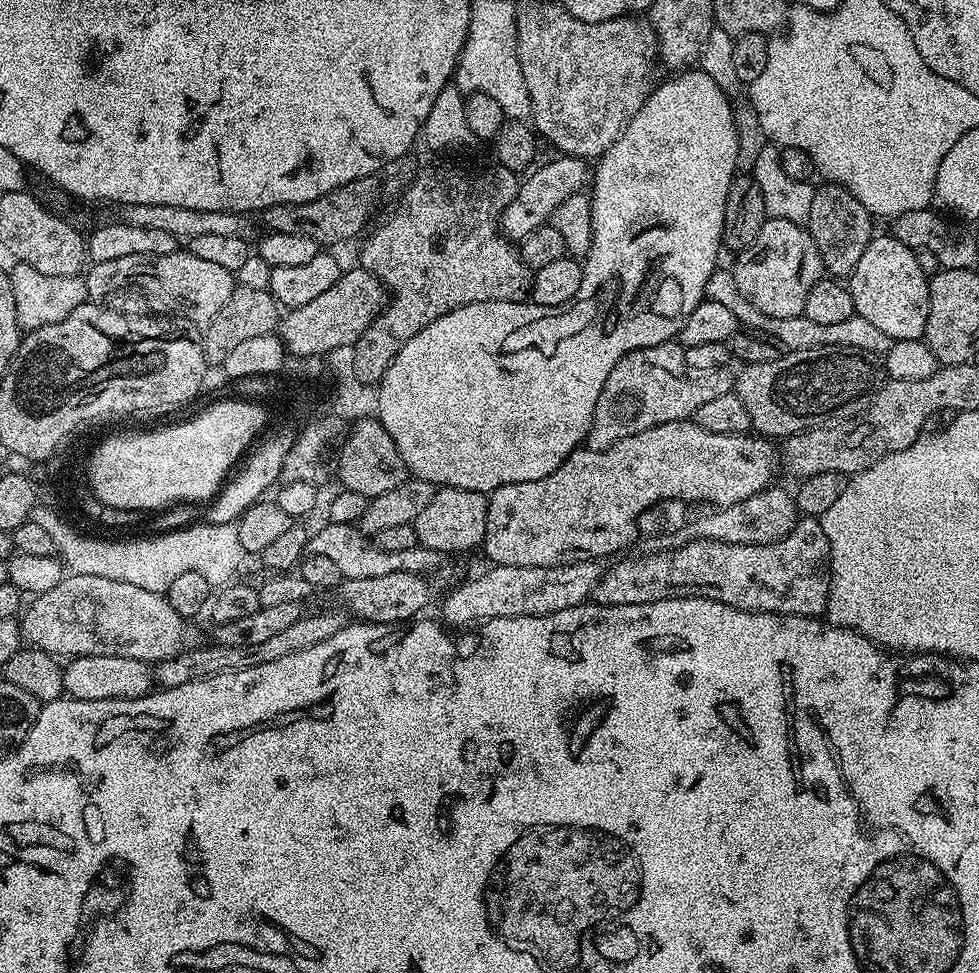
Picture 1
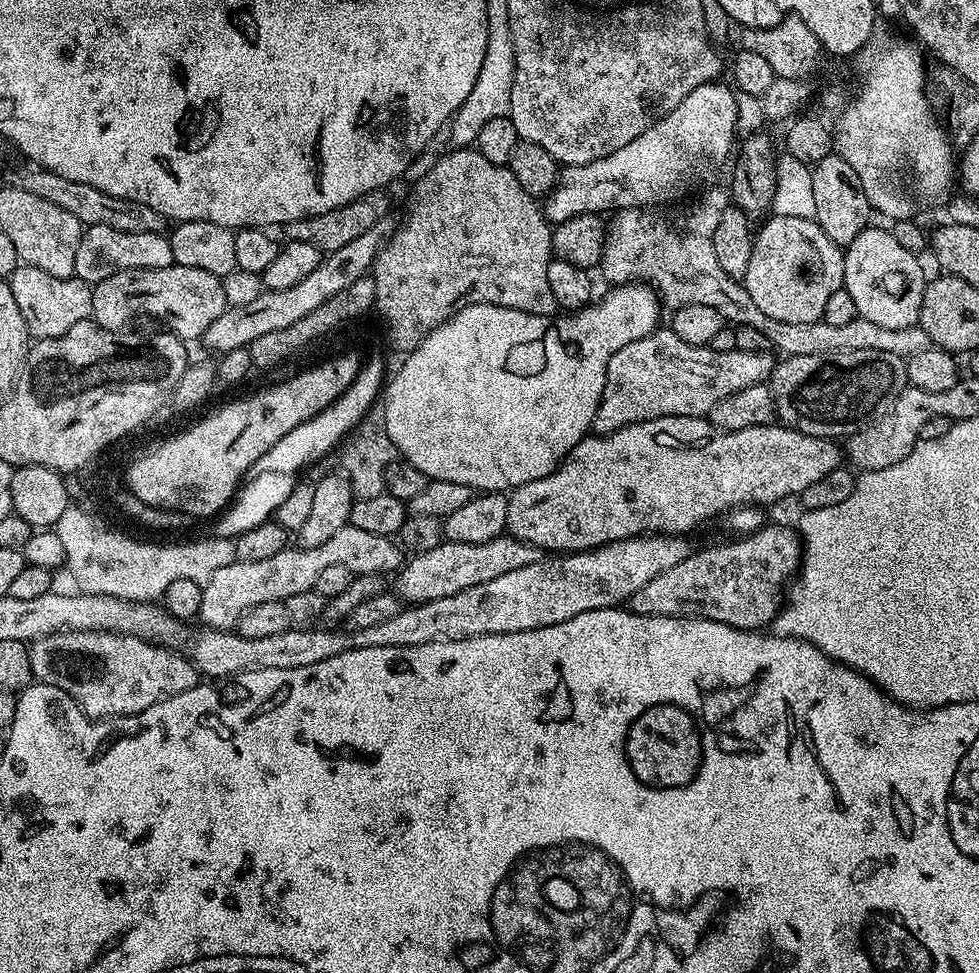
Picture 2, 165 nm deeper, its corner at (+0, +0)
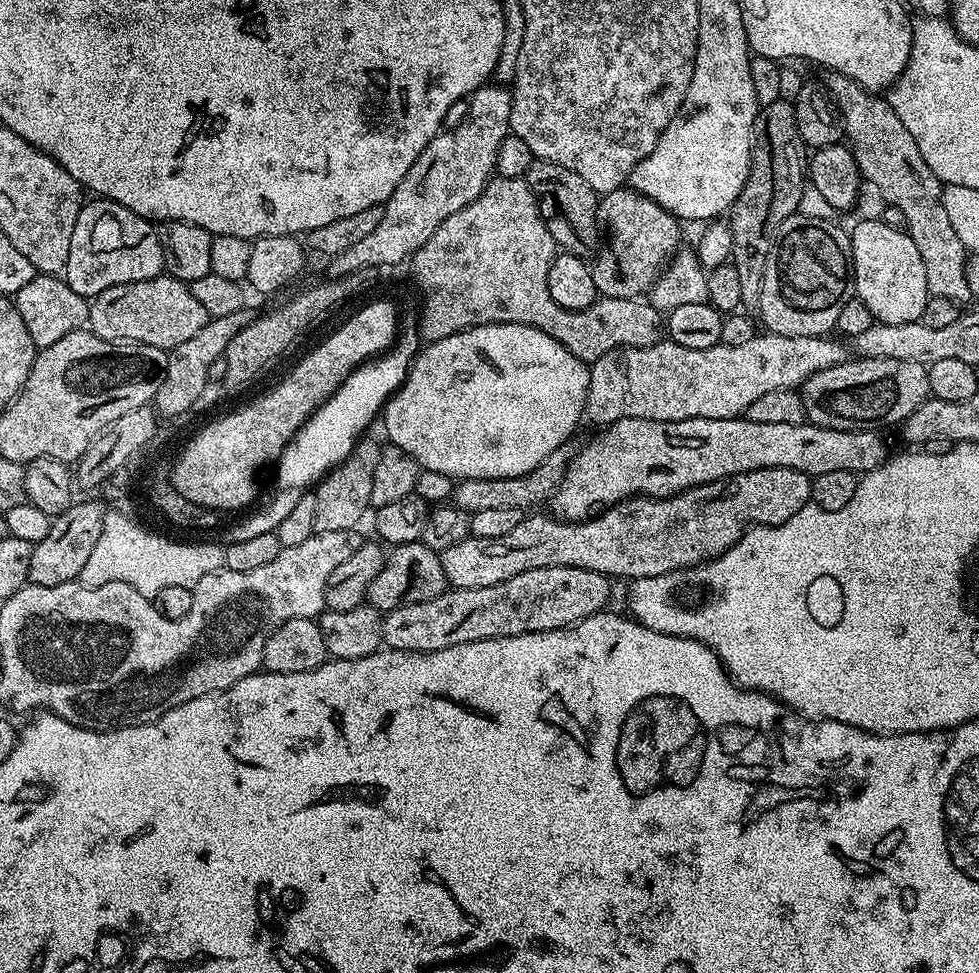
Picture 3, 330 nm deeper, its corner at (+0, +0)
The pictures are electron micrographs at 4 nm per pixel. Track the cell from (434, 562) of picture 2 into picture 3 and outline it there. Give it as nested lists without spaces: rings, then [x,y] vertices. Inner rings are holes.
[[[763,468],[762,470],[750,470],[742,474],[734,474],[727,476],[725,480],[715,480],[709,484],[703,484],[697,488],[687,488],[684,492],[679,492],[673,496],[634,496],[630,500],[623,500],[621,504],[615,504],[612,508],[605,508],[598,516],[591,516],[588,520],[558,520],[551,514],[545,516],[536,516],[540,514],[525,515],[522,522],[518,522],[518,526],[514,526],[514,530],[510,530],[510,534],[506,534],[502,538],[469,538],[458,542],[458,546],[450,546],[444,553],[442,559],[444,561],[444,573],[452,588],[481,588],[482,586],[494,586],[498,582],[506,582],[506,578],[514,578],[514,574],[522,574],[526,570],[538,570],[539,568],[549,568],[550,566],[562,566],[563,568],[577,568],[578,570],[590,570],[597,572],[609,578],[617,578],[616,576],[625,576],[628,582],[637,580],[638,578],[654,578],[655,576],[670,576],[680,574],[683,568],[689,570],[695,569],[701,562],[707,562],[720,556],[726,550],[730,550],[730,546],[734,546],[734,542],[738,542],[744,537],[744,533],[750,528],[755,528],[758,524],[770,526],[778,526],[782,522],[786,522],[786,518],[794,518],[794,514],[798,514],[798,510],[802,510],[802,506],[806,506],[812,499],[812,477],[807,476],[804,472],[798,470],[790,470],[789,468]]]

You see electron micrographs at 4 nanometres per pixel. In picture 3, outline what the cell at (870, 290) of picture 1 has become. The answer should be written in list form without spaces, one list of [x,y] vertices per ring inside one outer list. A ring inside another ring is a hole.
[[[883,219],[876,220],[860,220],[853,228],[850,228],[852,237],[852,277],[856,279],[856,287],[854,289],[855,299],[866,302],[866,306],[870,309],[873,321],[881,324],[905,324],[906,322],[914,322],[920,320],[923,311],[926,310],[926,304],[929,300],[928,287],[926,286],[926,269],[922,267],[922,258],[918,254],[918,246],[914,246],[914,238],[910,238],[907,231],[894,226],[886,226]]]

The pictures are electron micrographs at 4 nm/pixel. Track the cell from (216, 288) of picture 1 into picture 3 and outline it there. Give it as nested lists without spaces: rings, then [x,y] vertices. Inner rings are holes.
[[[161,274],[152,280],[110,286],[110,290],[102,290],[102,294],[91,297],[87,327],[98,338],[115,344],[145,344],[171,350],[194,338],[209,318],[206,306],[194,298],[185,281]]]

